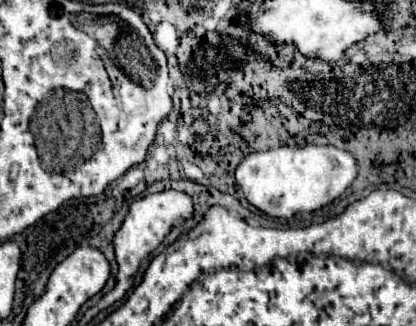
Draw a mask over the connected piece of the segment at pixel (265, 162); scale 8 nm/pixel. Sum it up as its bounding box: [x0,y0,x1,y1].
[235,145,357,219]

